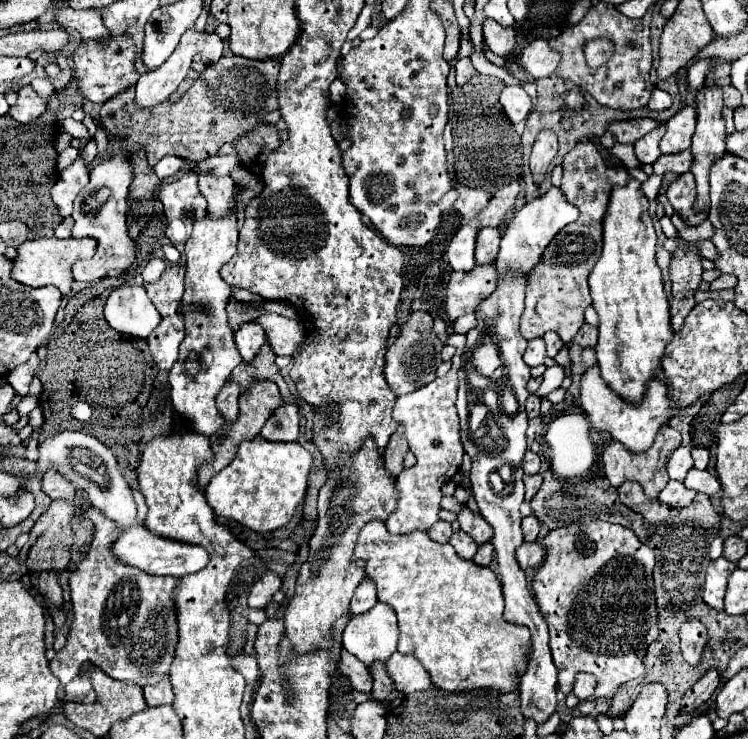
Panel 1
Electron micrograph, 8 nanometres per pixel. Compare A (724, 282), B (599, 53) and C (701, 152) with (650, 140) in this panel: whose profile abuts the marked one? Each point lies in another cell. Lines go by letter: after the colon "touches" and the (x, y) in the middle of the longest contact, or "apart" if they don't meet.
A: apart
B: apart
C: apart

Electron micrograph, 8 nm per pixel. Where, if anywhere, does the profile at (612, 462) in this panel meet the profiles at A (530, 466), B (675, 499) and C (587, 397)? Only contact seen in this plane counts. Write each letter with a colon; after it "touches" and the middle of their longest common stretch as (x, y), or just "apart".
A: apart
B: touches (663, 489)
C: touches (642, 452)

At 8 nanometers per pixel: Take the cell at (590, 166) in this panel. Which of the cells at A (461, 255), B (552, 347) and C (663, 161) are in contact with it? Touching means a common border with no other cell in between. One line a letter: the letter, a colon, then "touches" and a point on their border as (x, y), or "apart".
A: apart
B: touches (555, 332)
C: apart

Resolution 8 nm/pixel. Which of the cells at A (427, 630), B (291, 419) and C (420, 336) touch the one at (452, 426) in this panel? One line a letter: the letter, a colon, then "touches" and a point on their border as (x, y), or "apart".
A: touches (403, 533)
B: apart
C: touches (418, 388)

